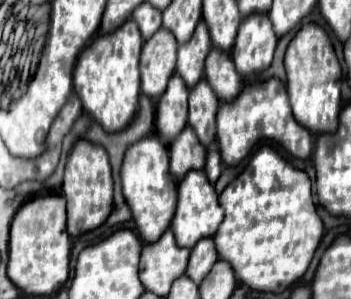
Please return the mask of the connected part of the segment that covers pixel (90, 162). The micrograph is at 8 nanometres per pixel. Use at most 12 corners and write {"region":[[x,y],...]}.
{"region":[[80,139],[62,185],[68,233],[100,227],[112,213],[104,147]]}

